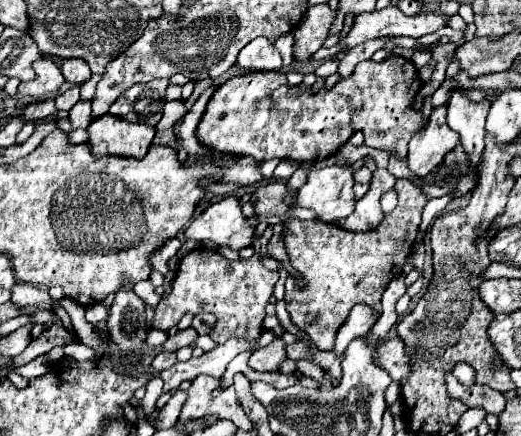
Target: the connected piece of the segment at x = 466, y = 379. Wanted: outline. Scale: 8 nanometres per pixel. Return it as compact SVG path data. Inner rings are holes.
M457 363L457 365L453 365L453 375L461 381L461 385L465 389L475 385L475 369L471 369L469 363Z

